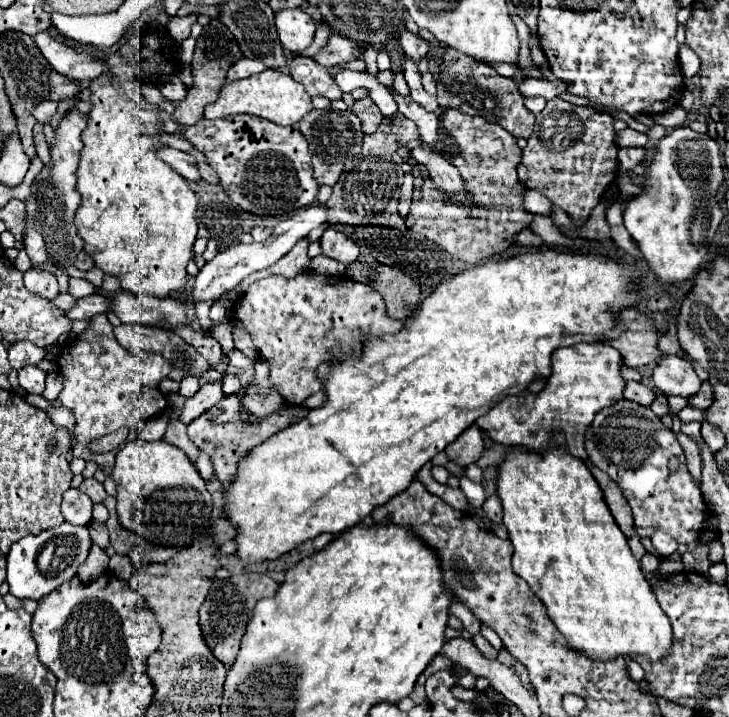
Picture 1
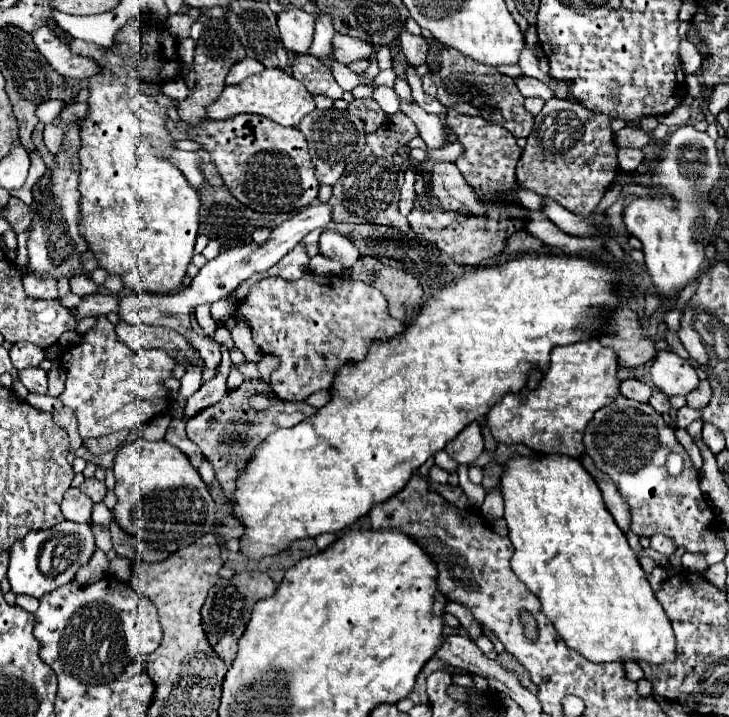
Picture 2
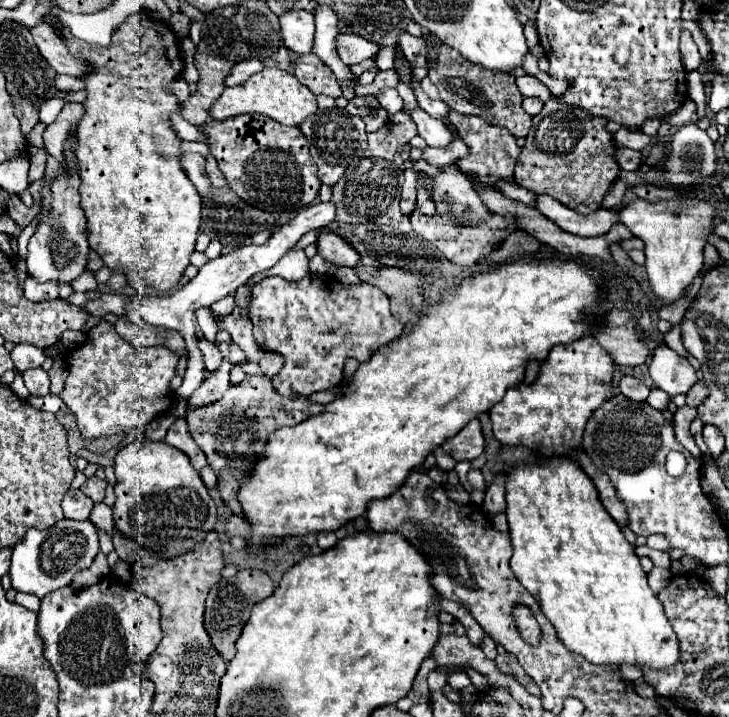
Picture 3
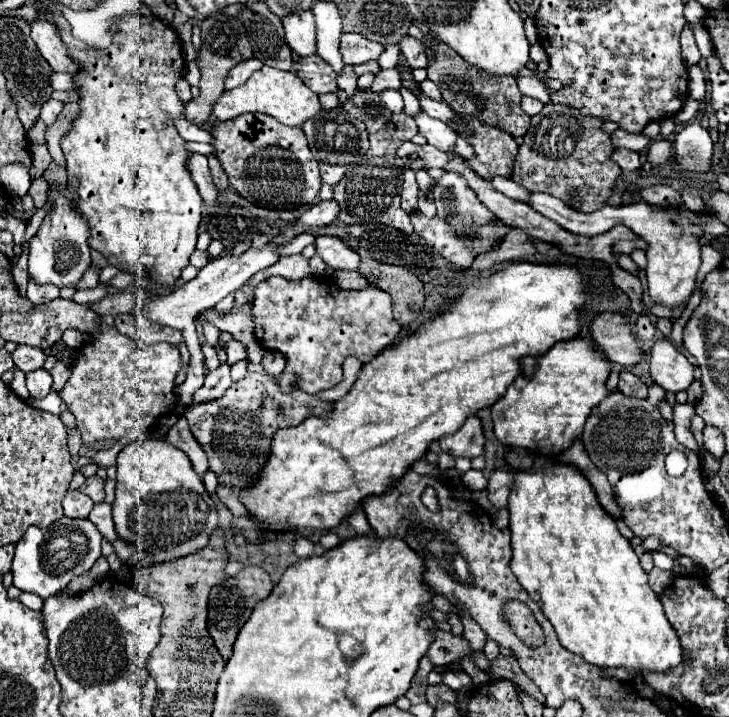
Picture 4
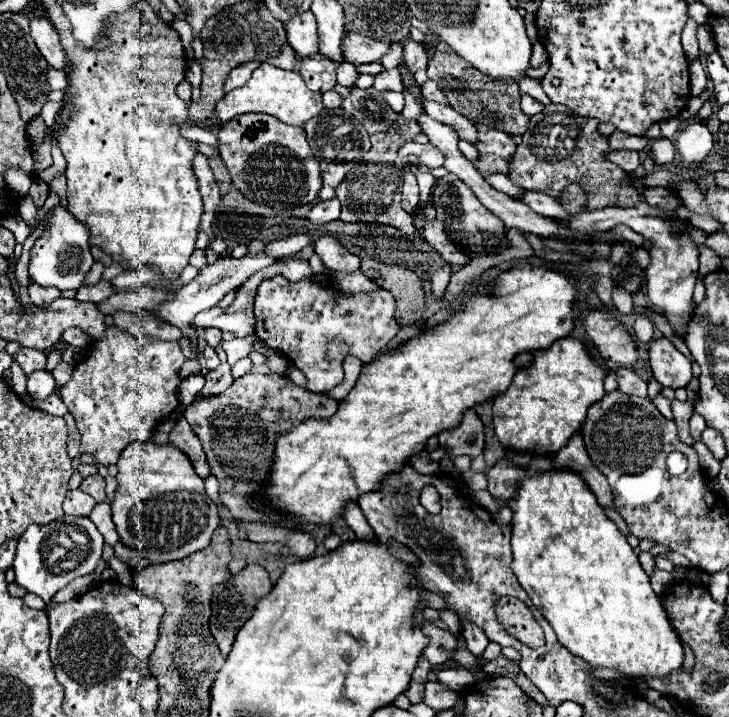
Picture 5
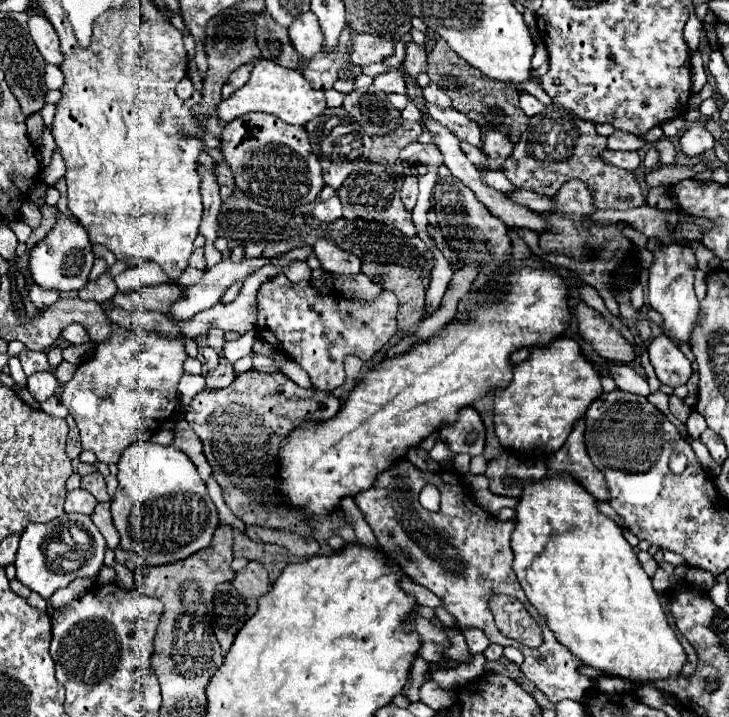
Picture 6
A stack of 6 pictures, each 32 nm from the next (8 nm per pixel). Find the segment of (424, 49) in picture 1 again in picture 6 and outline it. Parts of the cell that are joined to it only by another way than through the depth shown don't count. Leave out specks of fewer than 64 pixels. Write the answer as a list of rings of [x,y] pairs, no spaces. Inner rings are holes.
[[[410,42],[406,46],[406,60],[398,66],[398,70],[406,76],[410,76],[412,80],[418,78],[418,74],[426,72],[426,50],[416,46],[414,42]]]

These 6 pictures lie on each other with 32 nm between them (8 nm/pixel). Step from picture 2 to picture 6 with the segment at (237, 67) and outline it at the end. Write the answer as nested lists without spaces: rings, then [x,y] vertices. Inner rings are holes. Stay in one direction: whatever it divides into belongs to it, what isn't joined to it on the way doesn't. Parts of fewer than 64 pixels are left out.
[[[248,64],[248,66],[240,66],[236,72],[232,72],[232,76],[228,78],[228,82],[226,82],[224,88],[222,88],[222,98],[232,96],[232,94],[234,94],[234,92],[248,80],[250,70],[252,70],[252,64]]]

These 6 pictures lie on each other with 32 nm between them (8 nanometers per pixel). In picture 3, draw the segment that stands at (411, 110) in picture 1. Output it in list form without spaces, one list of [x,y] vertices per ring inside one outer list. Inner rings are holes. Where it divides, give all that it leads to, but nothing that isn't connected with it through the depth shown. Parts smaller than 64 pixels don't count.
[[[420,108],[414,110],[410,116],[412,116],[412,120],[418,126],[418,134],[426,140],[428,146],[446,148],[446,146],[450,146],[454,142],[454,134],[452,134],[450,126],[444,120],[432,118],[424,110],[420,110]]]

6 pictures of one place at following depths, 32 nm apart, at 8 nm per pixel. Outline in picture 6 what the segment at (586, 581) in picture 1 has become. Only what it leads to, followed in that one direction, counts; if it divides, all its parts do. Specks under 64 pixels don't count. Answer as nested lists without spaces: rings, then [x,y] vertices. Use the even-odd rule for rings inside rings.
[[[550,476],[542,478],[536,484],[528,484],[520,496],[520,502],[516,506],[516,528],[512,532],[512,548],[514,548],[514,572],[518,576],[518,582],[522,586],[522,590],[526,592],[526,598],[530,600],[530,604],[536,606],[538,614],[542,616],[542,620],[546,622],[546,626],[554,632],[556,640],[560,644],[564,644],[576,658],[580,658],[584,664],[596,668],[598,672],[606,674],[606,676],[616,676],[622,680],[628,680],[632,684],[644,686],[644,684],[652,684],[654,680],[660,678],[670,678],[670,676],[678,676],[686,664],[686,652],[680,646],[676,634],[670,630],[668,622],[666,622],[666,614],[660,606],[660,600],[652,588],[652,580],[646,576],[646,572],[642,570],[632,546],[626,542],[626,538],[622,536],[622,530],[618,528],[618,524],[610,518],[606,518],[604,514],[598,512],[596,508],[596,500],[592,494],[588,494],[584,488],[580,488],[580,484],[576,484],[576,480],[568,480],[566,476],[560,476],[560,480],[552,480]]]

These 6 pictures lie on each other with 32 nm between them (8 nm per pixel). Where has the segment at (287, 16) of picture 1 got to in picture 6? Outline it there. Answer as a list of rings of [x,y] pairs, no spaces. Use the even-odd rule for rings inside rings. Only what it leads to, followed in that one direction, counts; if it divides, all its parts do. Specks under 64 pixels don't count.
[[[312,12],[300,14],[294,20],[294,24],[290,24],[288,34],[290,34],[290,40],[292,40],[294,48],[298,50],[298,54],[306,60],[314,58],[314,54],[324,50],[324,32],[322,32],[316,16],[312,16]]]

